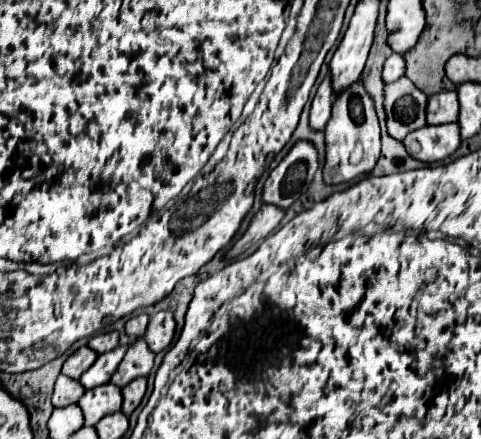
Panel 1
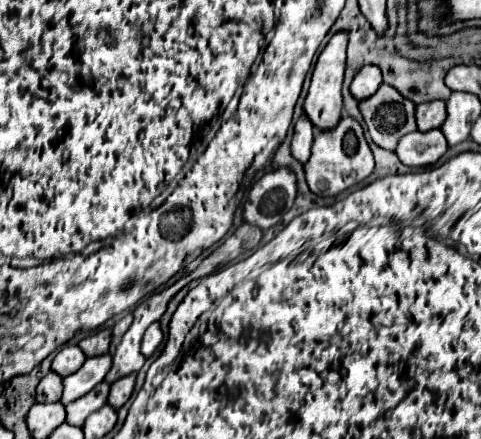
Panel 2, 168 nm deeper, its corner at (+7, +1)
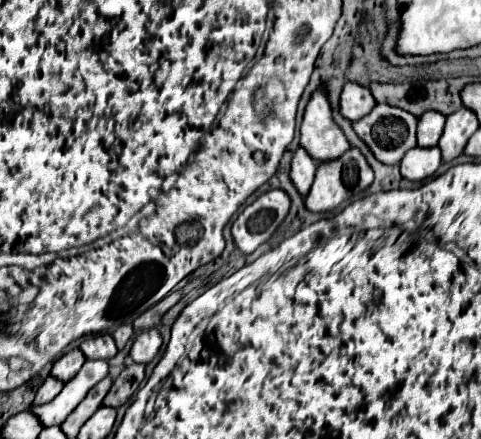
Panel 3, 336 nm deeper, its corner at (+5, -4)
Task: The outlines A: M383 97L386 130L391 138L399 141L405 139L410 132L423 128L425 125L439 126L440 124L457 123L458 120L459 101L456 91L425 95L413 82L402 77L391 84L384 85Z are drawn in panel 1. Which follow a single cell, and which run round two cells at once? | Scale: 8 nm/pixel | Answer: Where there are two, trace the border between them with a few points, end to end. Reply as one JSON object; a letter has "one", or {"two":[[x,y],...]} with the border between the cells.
{"A":{"two":[[428,95],[425,106],[425,121],[427,124]]}}

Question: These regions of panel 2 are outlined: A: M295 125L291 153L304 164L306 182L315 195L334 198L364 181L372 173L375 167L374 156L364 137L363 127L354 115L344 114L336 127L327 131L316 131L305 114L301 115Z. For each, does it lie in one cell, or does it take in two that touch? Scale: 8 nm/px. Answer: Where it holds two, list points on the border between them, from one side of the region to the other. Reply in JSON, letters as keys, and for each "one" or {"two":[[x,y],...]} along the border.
{"A":{"two":[[316,131],[312,136],[310,154],[305,164]]}}

